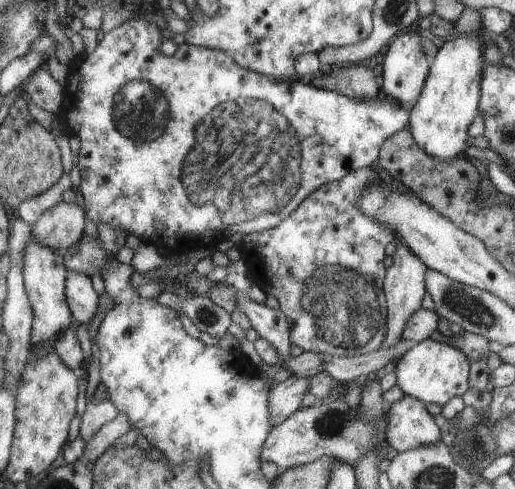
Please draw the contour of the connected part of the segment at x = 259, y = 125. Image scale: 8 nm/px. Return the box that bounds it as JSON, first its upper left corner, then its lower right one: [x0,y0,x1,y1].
[61,16,411,255]

